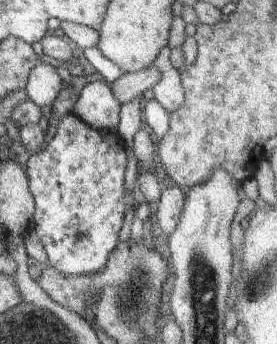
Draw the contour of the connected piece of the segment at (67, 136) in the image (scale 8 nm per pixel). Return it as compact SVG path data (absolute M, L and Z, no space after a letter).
M73 112L66 114L53 127L47 146L26 161L26 177L35 201L33 230L46 251L50 268L64 275L90 275L105 269L108 255L116 249L124 225L126 161L123 137L110 131L98 131Z

